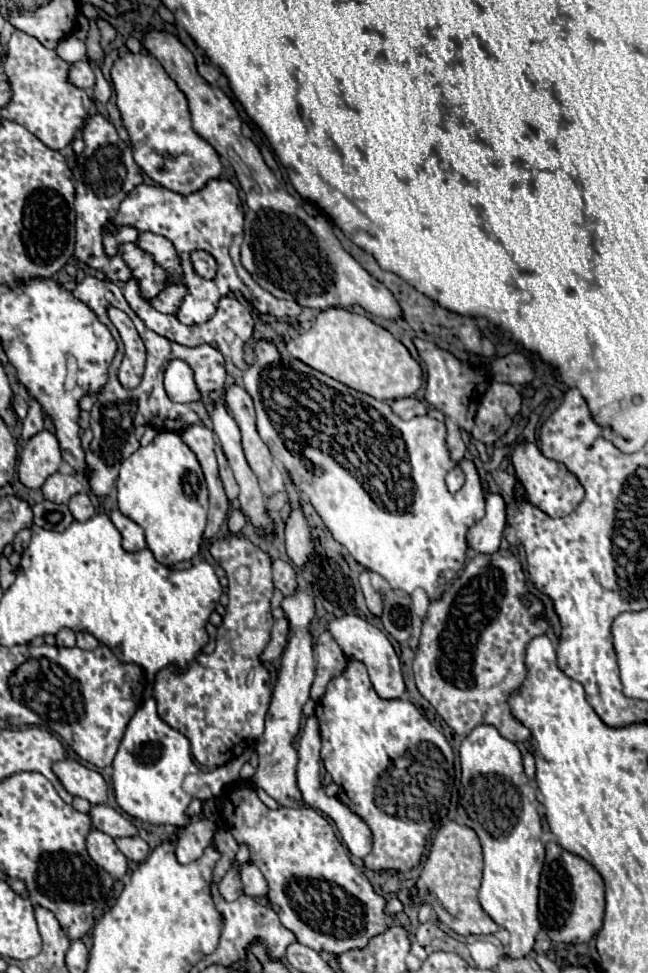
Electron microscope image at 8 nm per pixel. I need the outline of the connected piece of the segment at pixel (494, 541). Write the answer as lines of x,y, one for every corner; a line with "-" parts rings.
500,493
486,497
486,515
468,531
468,543
476,551
494,553
500,547
506,527
506,501

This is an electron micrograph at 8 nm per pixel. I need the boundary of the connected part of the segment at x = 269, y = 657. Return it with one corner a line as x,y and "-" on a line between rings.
282,617
282,619
274,621
272,633
270,633
270,641
268,641
266,649
260,655
260,661
270,663
270,661
278,659
282,655
284,647
286,647
286,639
288,639
288,621

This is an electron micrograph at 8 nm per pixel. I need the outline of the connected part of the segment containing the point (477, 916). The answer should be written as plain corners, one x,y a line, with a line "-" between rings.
448,821
436,831
418,885
424,885
424,891
428,891
436,917
458,935
492,935
500,929
478,903
482,867
482,847
478,835
470,827

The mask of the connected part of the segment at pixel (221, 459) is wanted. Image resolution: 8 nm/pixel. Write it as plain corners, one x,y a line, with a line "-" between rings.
216,445
216,457
218,457
218,463
220,463
220,479
224,483
224,489
226,489
226,497
230,501
234,501
238,497
238,485
236,485
236,479
228,467
228,461
220,449
220,445

